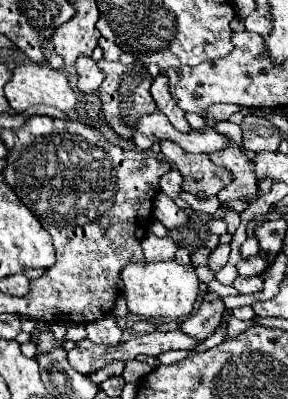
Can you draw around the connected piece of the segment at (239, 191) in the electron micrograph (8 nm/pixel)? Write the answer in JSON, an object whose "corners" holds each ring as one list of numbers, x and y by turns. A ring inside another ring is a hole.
{"corners":[[233,140,229,148,211,154,211,160,215,160,217,166,223,166,233,174,233,182,217,194,221,203,227,200,243,200,251,204,259,198,259,180,255,176,255,164,247,160,247,156,237,148]]}

